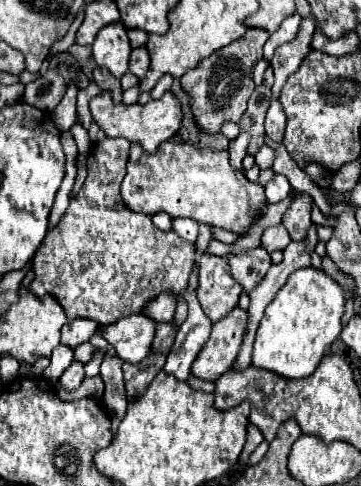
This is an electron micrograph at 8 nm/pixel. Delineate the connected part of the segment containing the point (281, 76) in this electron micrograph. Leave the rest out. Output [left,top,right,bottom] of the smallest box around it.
[271,16,315,98]

